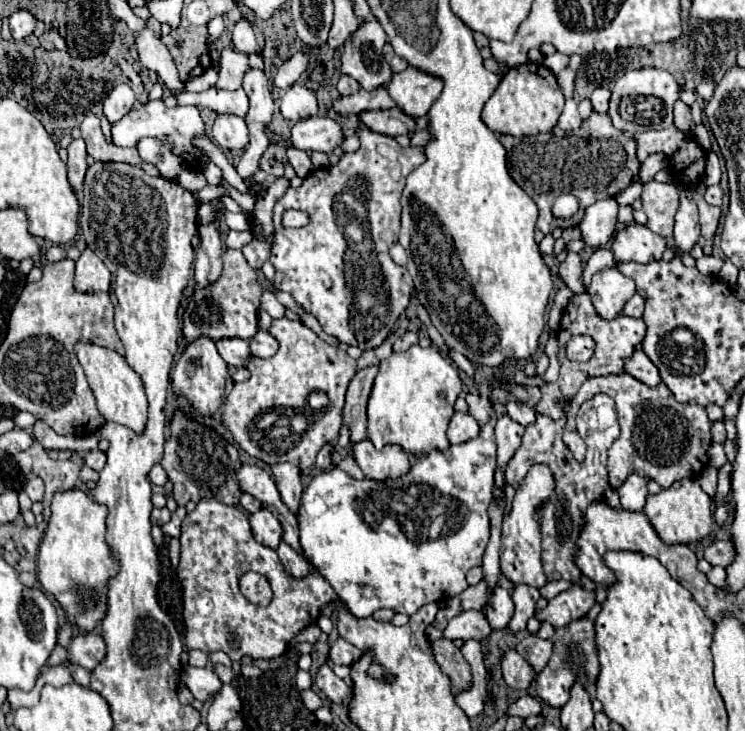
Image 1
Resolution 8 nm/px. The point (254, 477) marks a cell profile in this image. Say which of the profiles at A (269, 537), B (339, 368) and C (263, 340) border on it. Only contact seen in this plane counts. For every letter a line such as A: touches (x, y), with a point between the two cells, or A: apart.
A: touches (272, 514)
B: touches (263, 464)
C: apart

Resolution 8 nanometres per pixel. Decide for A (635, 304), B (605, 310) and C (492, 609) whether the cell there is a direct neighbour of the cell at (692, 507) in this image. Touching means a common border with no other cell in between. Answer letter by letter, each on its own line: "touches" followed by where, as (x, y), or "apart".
A: apart
B: apart
C: apart

